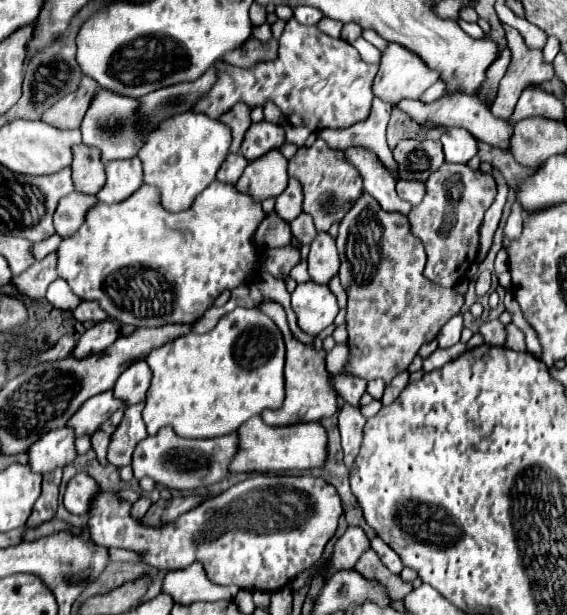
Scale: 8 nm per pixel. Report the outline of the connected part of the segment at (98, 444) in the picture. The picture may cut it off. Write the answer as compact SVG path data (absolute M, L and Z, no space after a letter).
M113 415L113 417L109 417L109 419L91 435L91 447L93 447L93 451L97 453L97 459L99 459L101 465L107 465L107 459L105 459L105 455L107 455L107 443L109 443L111 433L115 431L117 423L119 423L119 417Z

